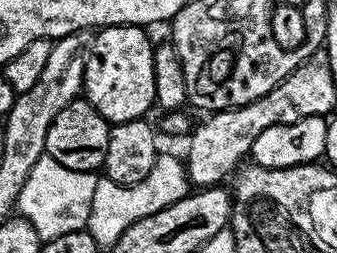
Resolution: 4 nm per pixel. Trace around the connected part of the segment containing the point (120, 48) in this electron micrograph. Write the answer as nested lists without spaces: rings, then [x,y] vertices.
[[[115,24],[102,28],[92,37],[88,53],[85,58],[85,87],[84,99],[88,100],[110,125],[140,120],[146,115],[149,107],[154,107],[157,98],[155,86],[155,66],[153,65],[154,41],[149,41],[149,36],[144,27],[136,24]]]

